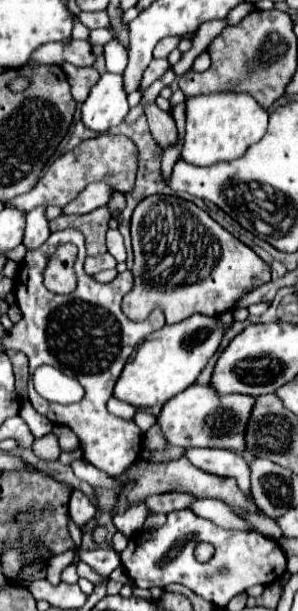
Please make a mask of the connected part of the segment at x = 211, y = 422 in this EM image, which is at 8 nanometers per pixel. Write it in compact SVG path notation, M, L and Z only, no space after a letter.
M191 385L183 393L171 397L161 413L157 415L157 425L169 445L183 449L189 447L221 447L221 449L245 449L245 425L253 407L253 397L247 395L215 395L207 385Z

